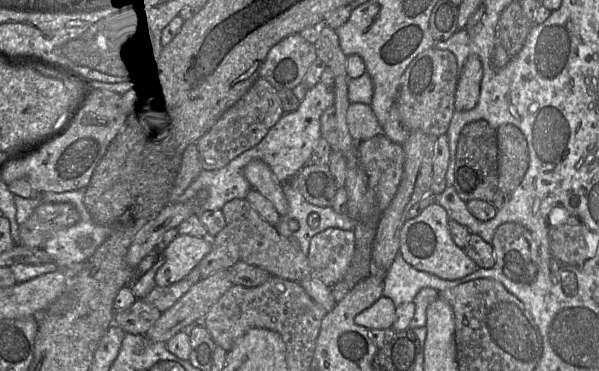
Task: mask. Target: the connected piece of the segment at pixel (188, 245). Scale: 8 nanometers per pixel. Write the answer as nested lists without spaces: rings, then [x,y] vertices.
[[[178,235],[160,254],[163,264],[155,274],[156,287],[173,285],[186,277],[211,251],[209,237]]]

